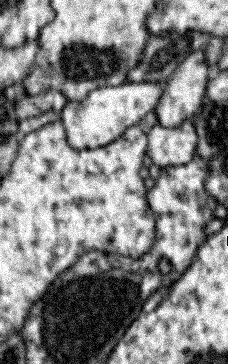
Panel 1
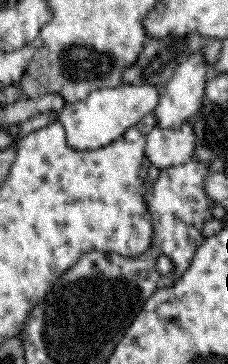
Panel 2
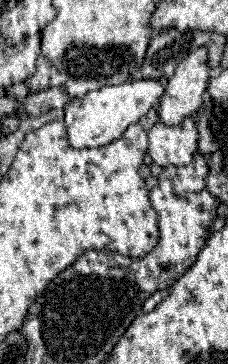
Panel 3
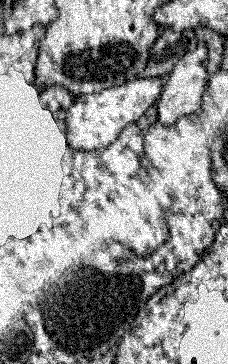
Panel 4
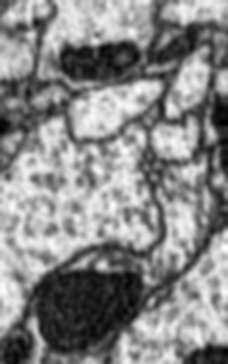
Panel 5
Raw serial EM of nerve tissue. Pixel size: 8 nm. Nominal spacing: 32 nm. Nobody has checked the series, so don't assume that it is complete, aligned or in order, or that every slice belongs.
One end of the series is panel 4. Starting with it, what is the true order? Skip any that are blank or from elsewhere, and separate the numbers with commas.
4, 5, 3, 1, 2

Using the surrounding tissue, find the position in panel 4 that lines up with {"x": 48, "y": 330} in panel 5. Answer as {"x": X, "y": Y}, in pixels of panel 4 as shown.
{"x": 52, "y": 331}

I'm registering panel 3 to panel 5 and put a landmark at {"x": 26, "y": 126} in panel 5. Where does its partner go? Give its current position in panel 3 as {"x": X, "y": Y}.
{"x": 25, "y": 128}

